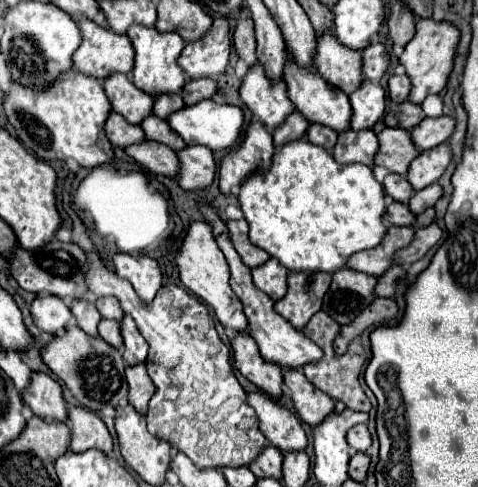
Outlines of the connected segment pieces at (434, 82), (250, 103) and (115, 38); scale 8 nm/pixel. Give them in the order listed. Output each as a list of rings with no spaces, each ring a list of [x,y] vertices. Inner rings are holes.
[[[419,19],[417,21],[417,33],[415,37],[405,45],[399,61],[405,67],[407,75],[411,77],[413,89],[409,99],[413,103],[423,103],[423,99],[431,93],[441,93],[447,85],[449,73],[453,71],[453,59],[459,43],[461,31],[451,23],[451,21],[435,21],[431,19]]]
[[[259,63],[247,71],[239,93],[253,117],[271,131],[285,123],[285,119],[297,109],[287,97],[285,83],[269,81]]]
[[[85,17],[79,29],[83,41],[73,55],[75,71],[101,81],[113,73],[129,75],[133,71],[133,47],[127,35],[115,35],[111,29],[103,29]]]

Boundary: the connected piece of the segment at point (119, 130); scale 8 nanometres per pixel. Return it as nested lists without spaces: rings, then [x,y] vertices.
[[[113,111],[109,115],[109,121],[105,123],[105,133],[107,133],[107,139],[121,149],[145,141],[145,133],[141,131],[139,125],[127,123],[119,113],[113,113]]]

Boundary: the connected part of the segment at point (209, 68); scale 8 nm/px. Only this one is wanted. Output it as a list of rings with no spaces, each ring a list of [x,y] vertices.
[[[217,17],[203,39],[185,45],[179,57],[179,65],[183,67],[189,79],[201,77],[217,79],[227,69],[229,53],[231,53],[229,21],[225,17]]]

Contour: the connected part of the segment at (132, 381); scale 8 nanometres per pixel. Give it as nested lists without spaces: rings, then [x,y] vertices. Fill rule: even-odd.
[[[143,363],[127,367],[125,377],[129,383],[129,403],[135,407],[137,413],[145,415],[147,413],[147,403],[151,395],[155,393],[155,385],[147,375],[147,369]]]

